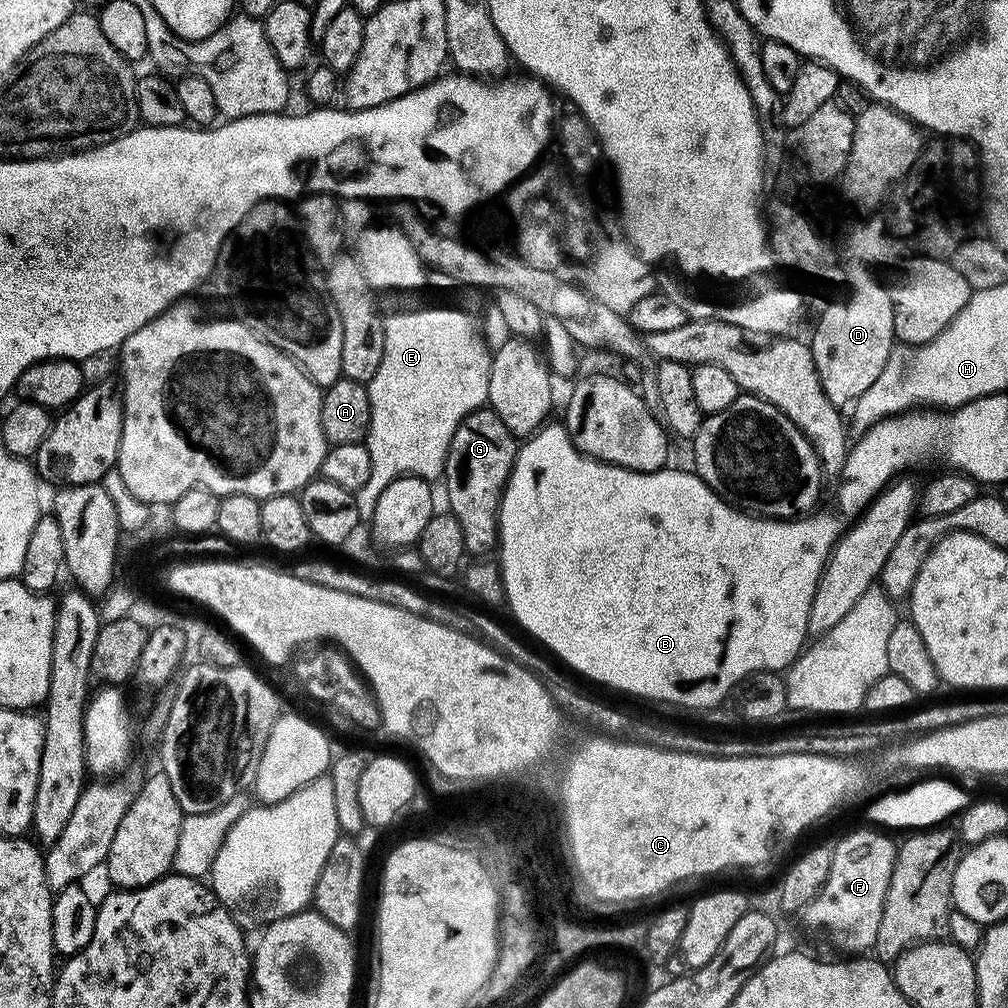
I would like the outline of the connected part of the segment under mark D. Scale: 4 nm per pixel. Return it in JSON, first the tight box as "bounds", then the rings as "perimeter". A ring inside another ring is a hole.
{"bounds":[810,259,897,406],"perimeter":[[[857,259],[847,261],[841,292],[825,306],[810,339],[821,388],[837,406],[851,405],[874,386],[882,366],[886,366],[886,358],[890,358],[892,345],[897,343],[889,285],[884,285],[863,259]]]}

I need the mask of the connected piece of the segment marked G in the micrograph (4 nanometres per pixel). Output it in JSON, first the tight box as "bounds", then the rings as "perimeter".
{"bounds":[442,408,517,557],"perimeter":[[[489,408],[471,412],[454,432],[445,458],[442,484],[448,487],[447,511],[462,526],[464,551],[473,557],[487,557],[488,551],[497,547],[500,499],[512,477],[517,447],[517,437],[510,434]]]}

